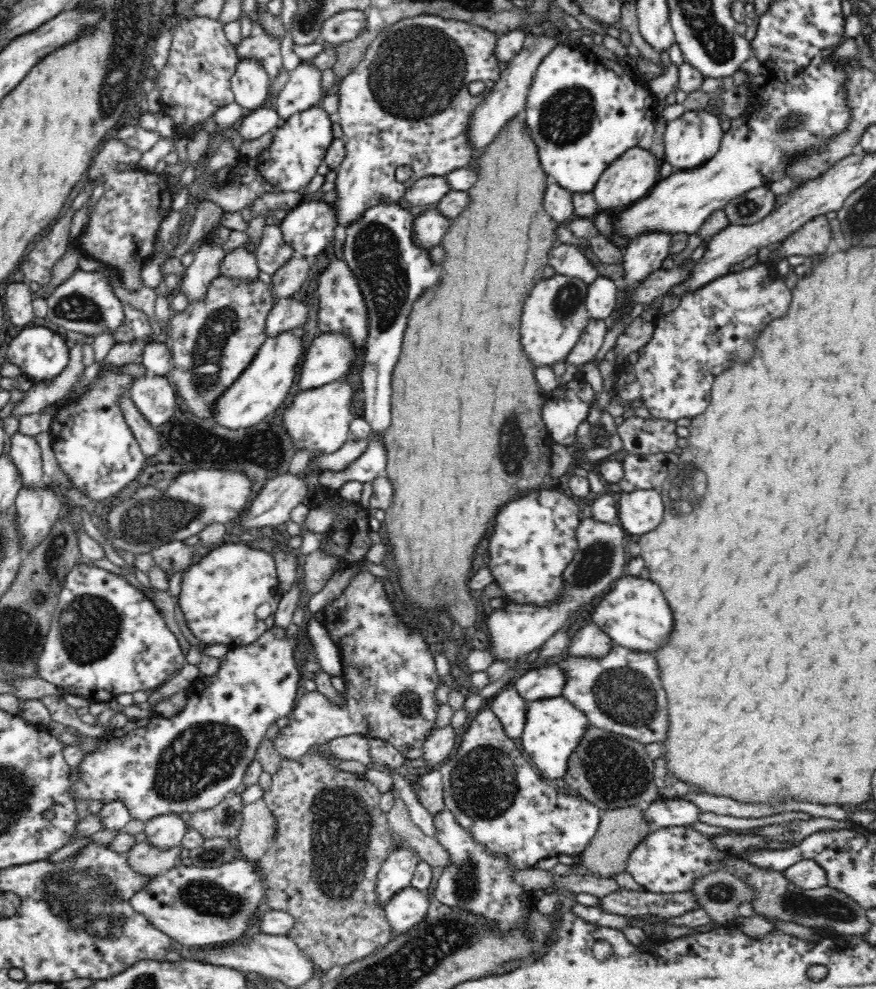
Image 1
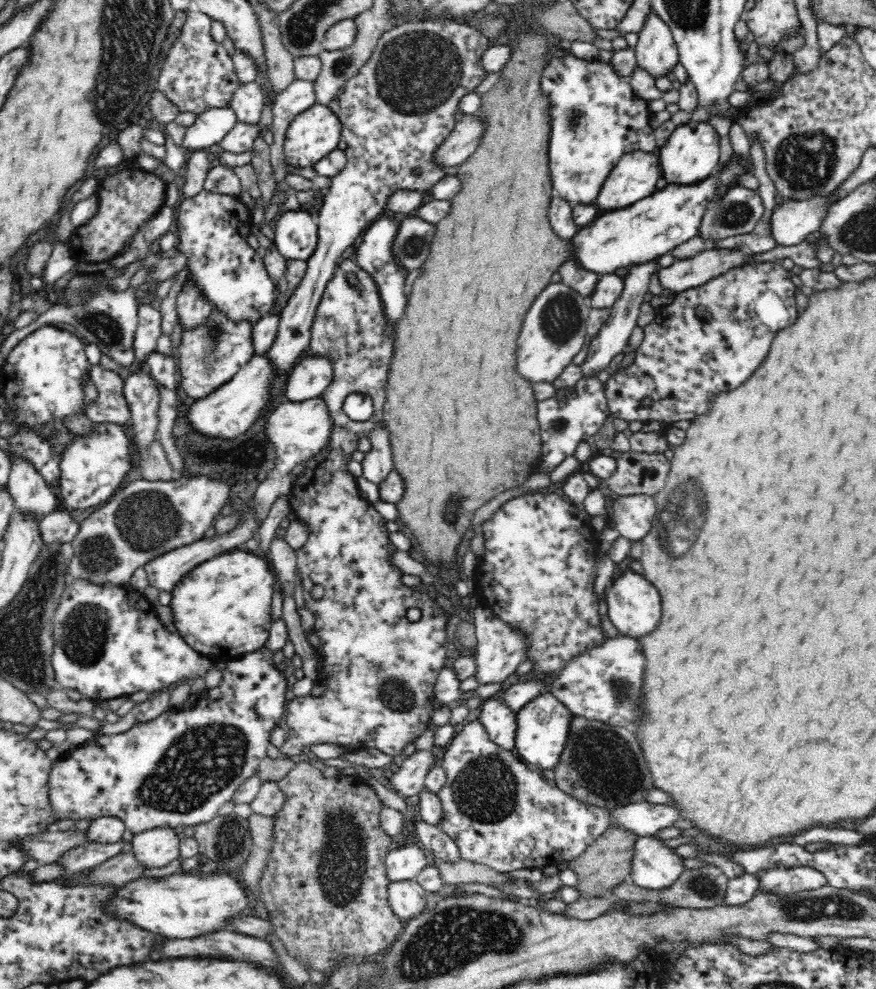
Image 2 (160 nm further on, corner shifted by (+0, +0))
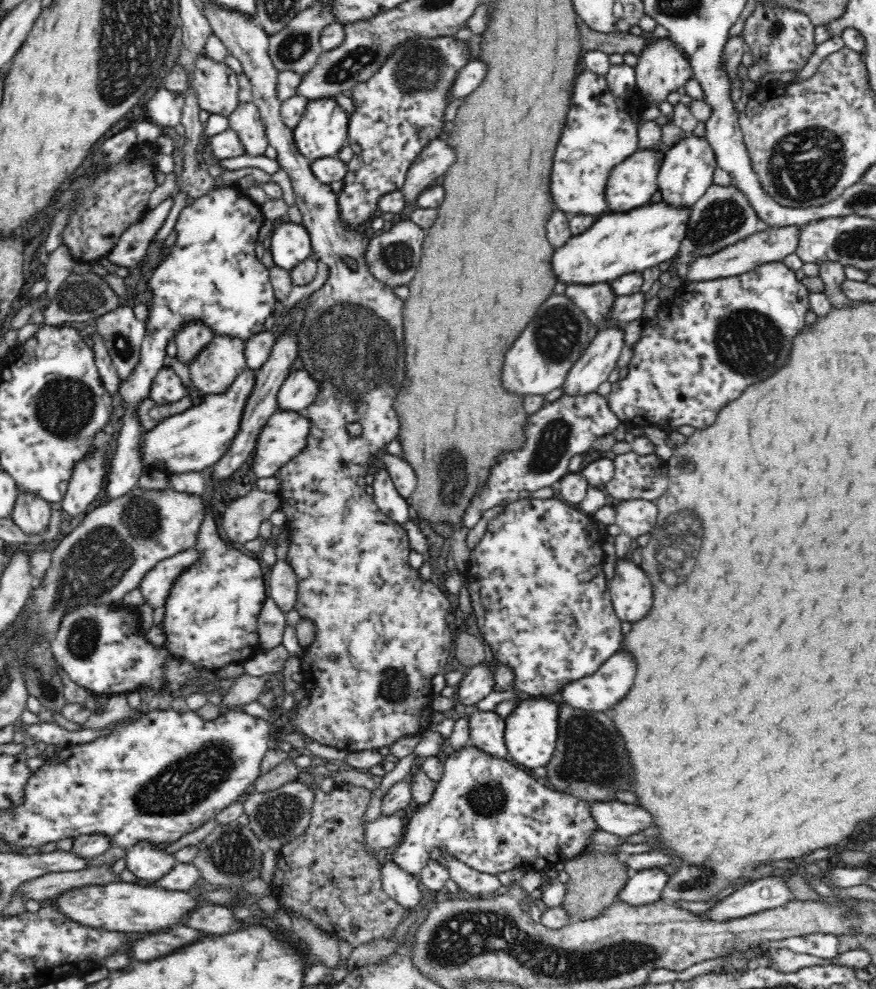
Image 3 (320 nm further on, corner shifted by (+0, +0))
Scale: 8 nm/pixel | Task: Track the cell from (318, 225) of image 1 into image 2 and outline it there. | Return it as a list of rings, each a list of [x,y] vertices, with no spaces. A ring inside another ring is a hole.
[[[302,208],[280,213],[272,225],[273,244],[286,260],[307,261],[316,250],[318,225],[316,219]]]

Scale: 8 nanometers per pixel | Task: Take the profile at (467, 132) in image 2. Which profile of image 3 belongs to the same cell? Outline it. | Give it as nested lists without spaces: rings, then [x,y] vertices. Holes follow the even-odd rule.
[[[444,136],[440,137],[440,140],[430,140],[422,149],[422,152],[417,156],[417,159],[414,160],[412,166],[408,168],[404,185],[400,188],[400,192],[402,192],[403,198],[405,199],[405,207],[402,208],[402,210],[410,210],[417,201],[419,195],[432,186],[432,180],[438,178],[438,176],[442,176],[442,174],[450,168],[450,164],[454,164],[454,162],[452,162],[452,160],[454,160],[452,148],[450,148],[442,138],[444,138]]]

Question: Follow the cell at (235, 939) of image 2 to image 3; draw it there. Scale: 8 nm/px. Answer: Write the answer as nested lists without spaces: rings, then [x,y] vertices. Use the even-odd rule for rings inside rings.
[[[180,926],[180,928],[172,928],[168,932],[162,932],[162,934],[152,934],[142,940],[136,940],[134,944],[130,944],[128,954],[134,960],[156,960],[158,956],[166,956],[172,950],[178,950],[202,936],[204,936],[202,931]]]

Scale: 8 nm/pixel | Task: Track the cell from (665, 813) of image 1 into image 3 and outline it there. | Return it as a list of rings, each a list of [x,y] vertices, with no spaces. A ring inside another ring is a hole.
[[[611,800],[590,804],[590,813],[598,828],[619,837],[632,836],[652,824],[652,816],[632,804]]]

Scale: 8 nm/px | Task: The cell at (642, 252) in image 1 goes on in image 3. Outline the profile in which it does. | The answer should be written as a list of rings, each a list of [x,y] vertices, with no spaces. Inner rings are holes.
[[[602,330],[592,334],[589,345],[572,365],[562,386],[562,394],[584,396],[596,393],[617,366],[624,345],[623,330]]]

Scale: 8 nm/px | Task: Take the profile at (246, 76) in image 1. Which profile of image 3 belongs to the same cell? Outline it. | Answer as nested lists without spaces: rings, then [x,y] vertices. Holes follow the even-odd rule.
[[[253,102],[239,104],[230,114],[230,130],[234,130],[239,137],[244,154],[248,156],[265,156],[269,141],[261,120],[258,107]]]

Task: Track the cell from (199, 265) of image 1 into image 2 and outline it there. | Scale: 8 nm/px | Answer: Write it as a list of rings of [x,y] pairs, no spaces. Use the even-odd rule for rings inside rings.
[[[194,281],[188,283],[177,296],[176,310],[178,324],[183,332],[196,330],[204,324],[213,311],[212,305],[198,293]]]

